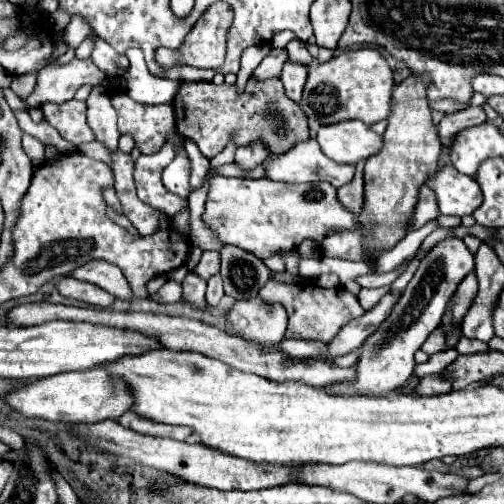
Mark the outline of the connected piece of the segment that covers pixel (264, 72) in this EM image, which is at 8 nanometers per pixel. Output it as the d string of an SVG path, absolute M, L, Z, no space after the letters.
M271 49L271 53L259 63L259 67L253 71L251 77L257 79L257 81L265 81L265 79L271 79L271 77L279 77L285 59L287 59L285 49Z

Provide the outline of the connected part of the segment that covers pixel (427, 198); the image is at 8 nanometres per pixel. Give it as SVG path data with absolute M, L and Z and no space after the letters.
M419 189L419 199L417 199L417 205L415 205L415 211L409 219L409 231L413 229L421 229L427 221L435 219L439 215L437 211L437 201L435 201L435 195L431 189Z

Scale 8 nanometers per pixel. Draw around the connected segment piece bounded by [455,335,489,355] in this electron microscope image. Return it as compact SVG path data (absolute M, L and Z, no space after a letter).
M461 335L461 339L459 339L459 343L455 345L455 349L459 351L459 353L481 353L481 351L485 351L485 349L489 349L489 345L487 343L481 343L481 341L477 341L477 339L467 339L467 337L463 337Z

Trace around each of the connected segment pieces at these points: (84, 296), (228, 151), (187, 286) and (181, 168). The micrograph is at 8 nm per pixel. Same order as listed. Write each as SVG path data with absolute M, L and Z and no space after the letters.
M61 277L57 283L55 283L55 289L63 295L63 297L71 297L71 299L77 299L77 301L83 301L83 303L89 303L89 305L95 305L95 307L109 307L113 303L113 295L109 295L107 291L103 291L101 287L93 285L93 283L87 283L87 281L79 281L79 279L73 279L73 277Z
M230 141L222 152L210 160L210 168L216 169L219 165L233 162L236 149L234 141Z
M189 271L187 277L183 279L181 287L183 287L181 301L191 303L197 309L205 309L207 307L207 301L205 301L205 281L197 273Z
M177 147L175 159L167 165L167 171L163 171L163 183L171 193L181 195L181 199L187 199L187 195L189 195L189 159L185 155L185 147Z

